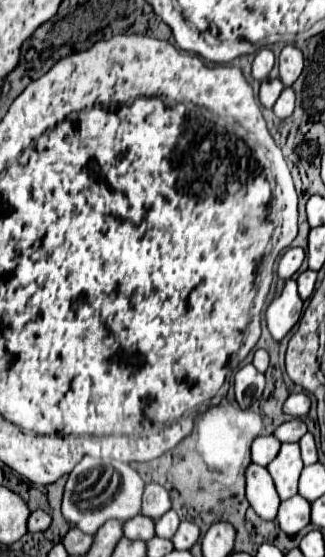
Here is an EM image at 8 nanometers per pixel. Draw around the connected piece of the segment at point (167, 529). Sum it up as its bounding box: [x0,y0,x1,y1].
[155,510,179,538]

